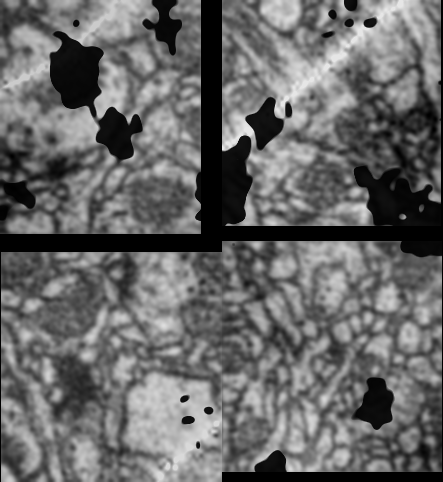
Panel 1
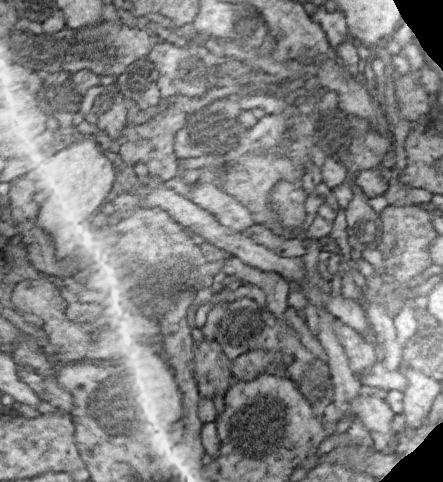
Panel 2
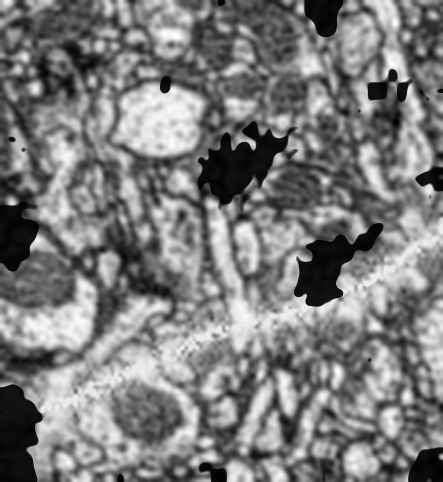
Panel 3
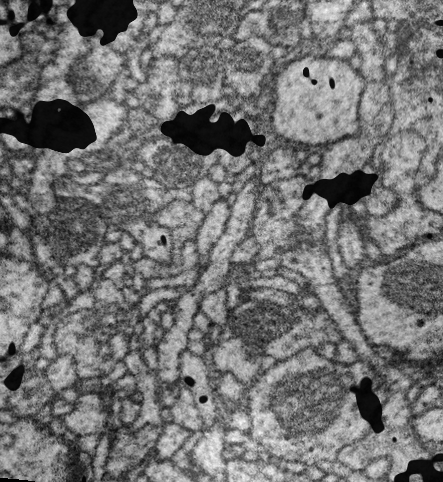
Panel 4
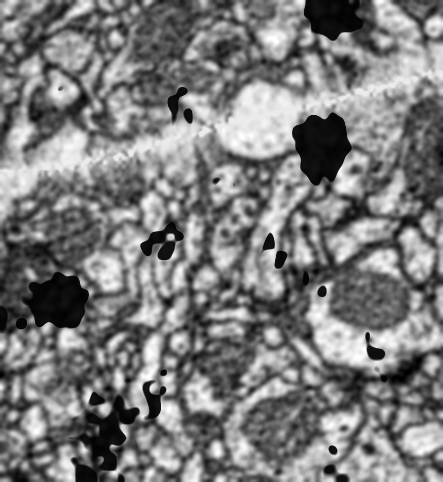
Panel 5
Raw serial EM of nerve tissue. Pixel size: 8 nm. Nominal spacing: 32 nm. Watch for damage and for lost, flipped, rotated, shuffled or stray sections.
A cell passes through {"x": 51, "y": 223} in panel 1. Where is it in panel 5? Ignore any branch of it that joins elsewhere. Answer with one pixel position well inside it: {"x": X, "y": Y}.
{"x": 422, "y": 440}

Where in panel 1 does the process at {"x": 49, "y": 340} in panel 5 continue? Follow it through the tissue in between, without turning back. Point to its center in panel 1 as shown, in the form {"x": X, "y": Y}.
{"x": 408, "y": 337}

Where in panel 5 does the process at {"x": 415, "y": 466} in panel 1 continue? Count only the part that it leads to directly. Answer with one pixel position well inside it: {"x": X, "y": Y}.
{"x": 43, "y": 459}

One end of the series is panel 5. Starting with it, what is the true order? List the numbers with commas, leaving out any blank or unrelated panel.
5, 4, 3, 2, 1

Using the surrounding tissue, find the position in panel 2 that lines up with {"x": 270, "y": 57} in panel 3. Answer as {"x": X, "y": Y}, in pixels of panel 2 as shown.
{"x": 108, "y": 66}

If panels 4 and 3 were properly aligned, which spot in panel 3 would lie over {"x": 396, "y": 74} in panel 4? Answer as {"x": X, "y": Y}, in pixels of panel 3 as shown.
{"x": 87, "y": 89}

